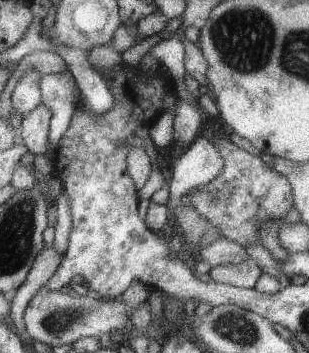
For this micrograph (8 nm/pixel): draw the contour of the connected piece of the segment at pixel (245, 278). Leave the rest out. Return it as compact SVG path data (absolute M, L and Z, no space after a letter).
M251 257L238 265L215 266L210 271L215 282L238 288L255 288L263 274L263 268Z

